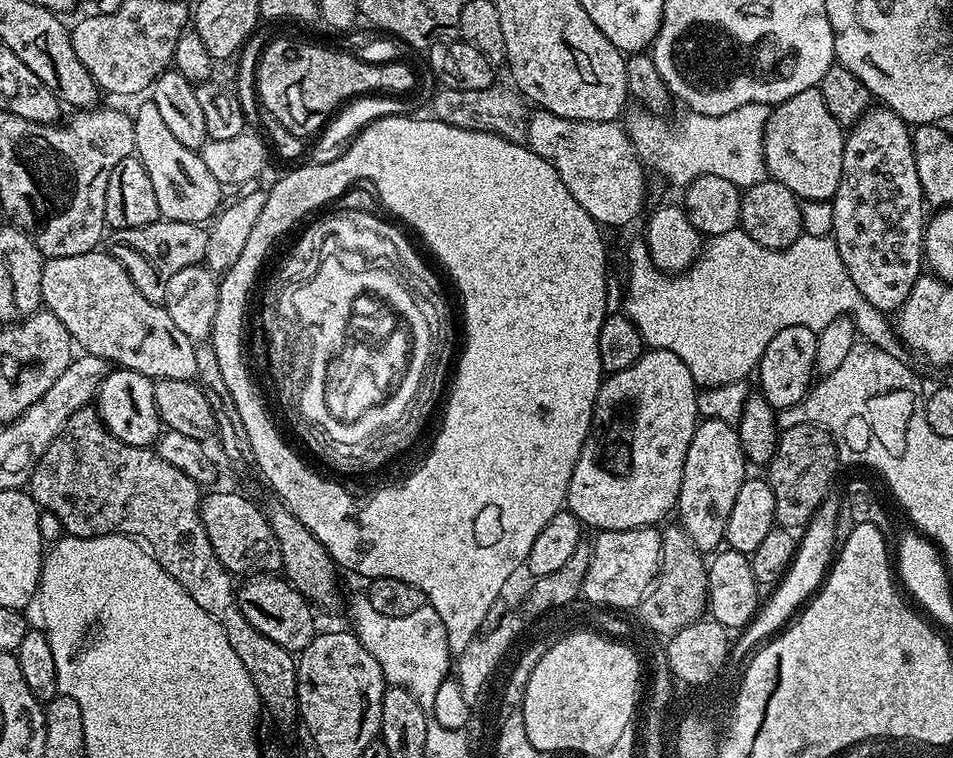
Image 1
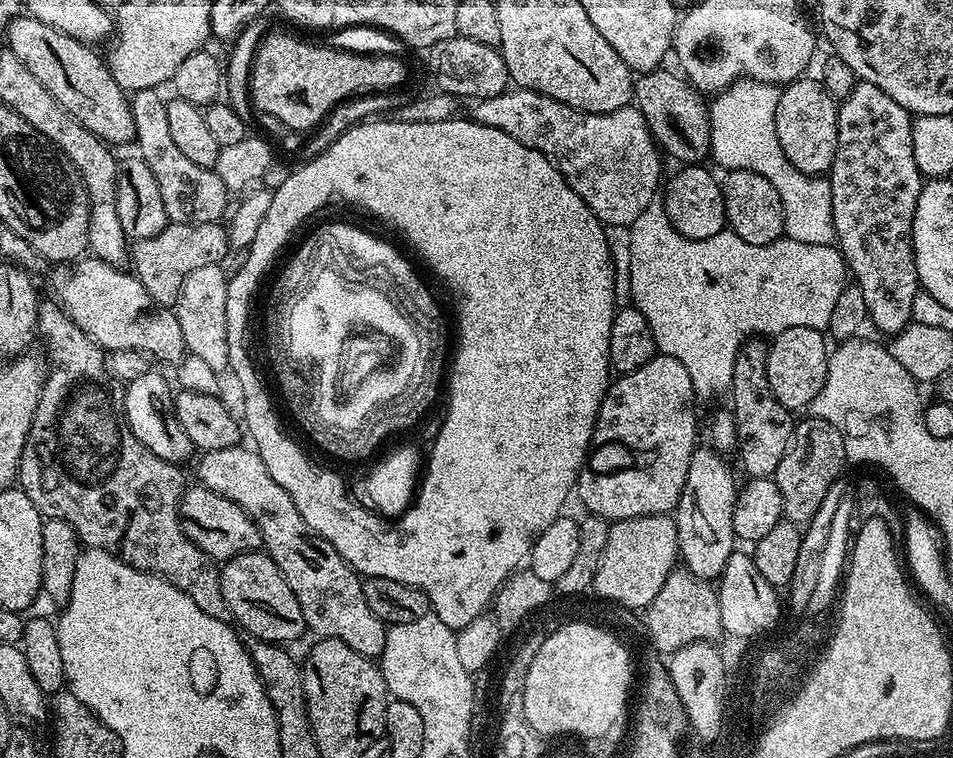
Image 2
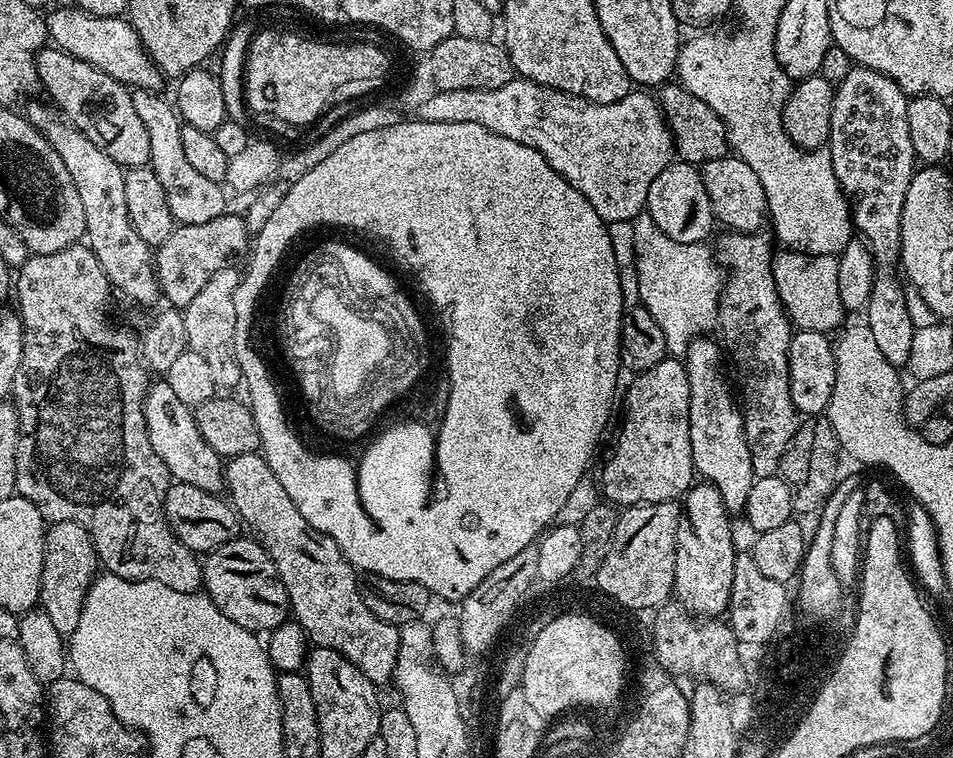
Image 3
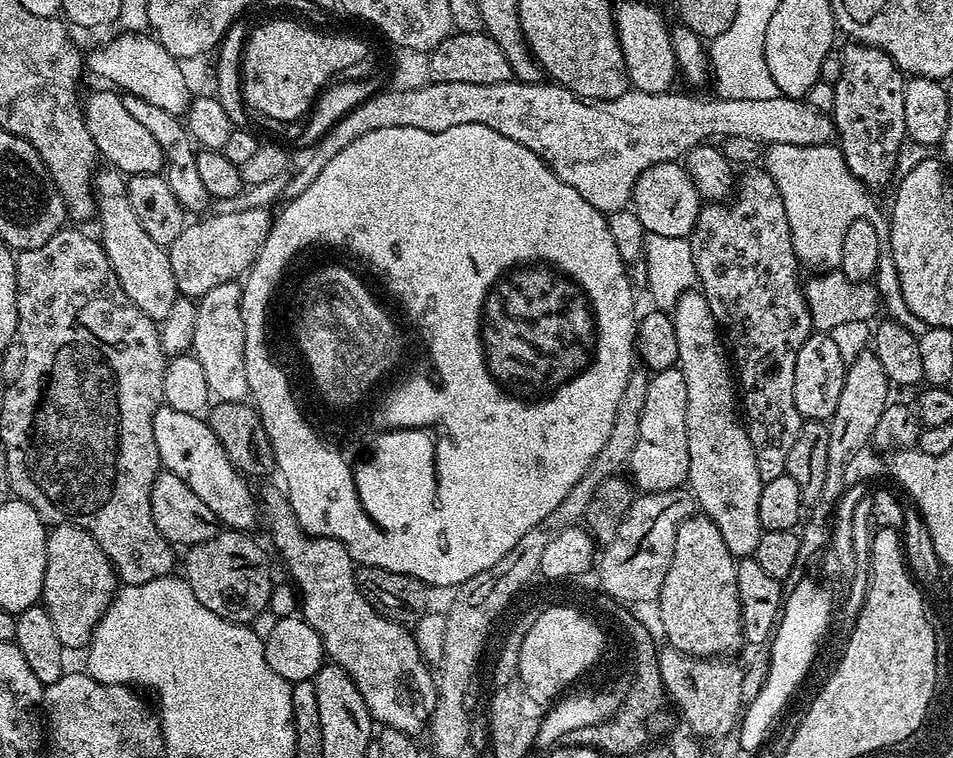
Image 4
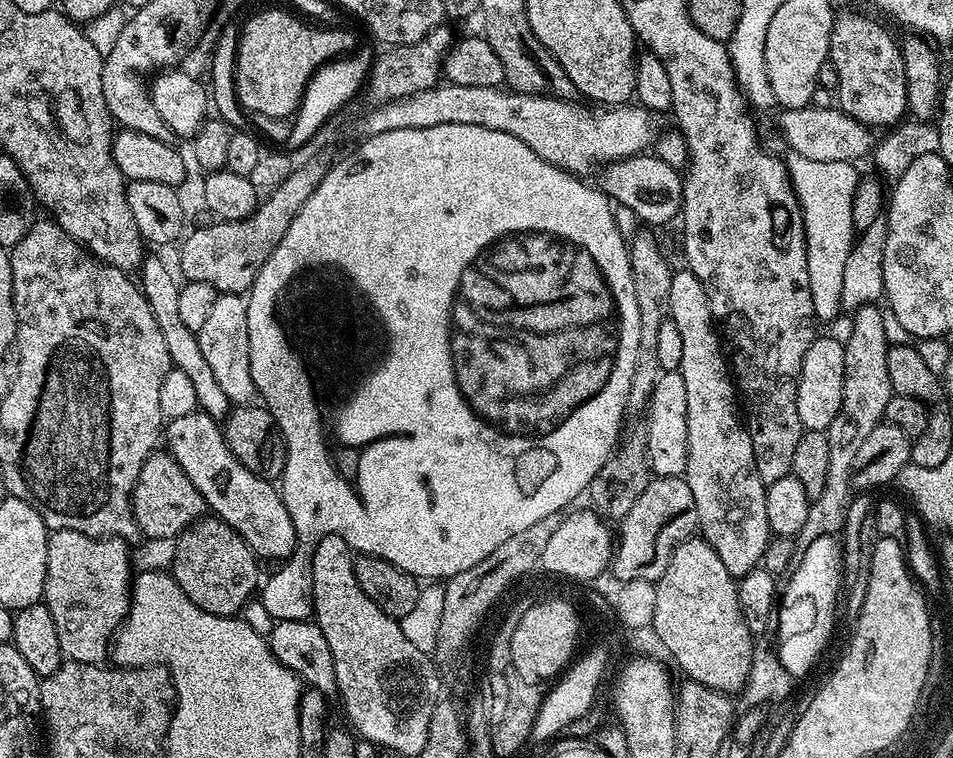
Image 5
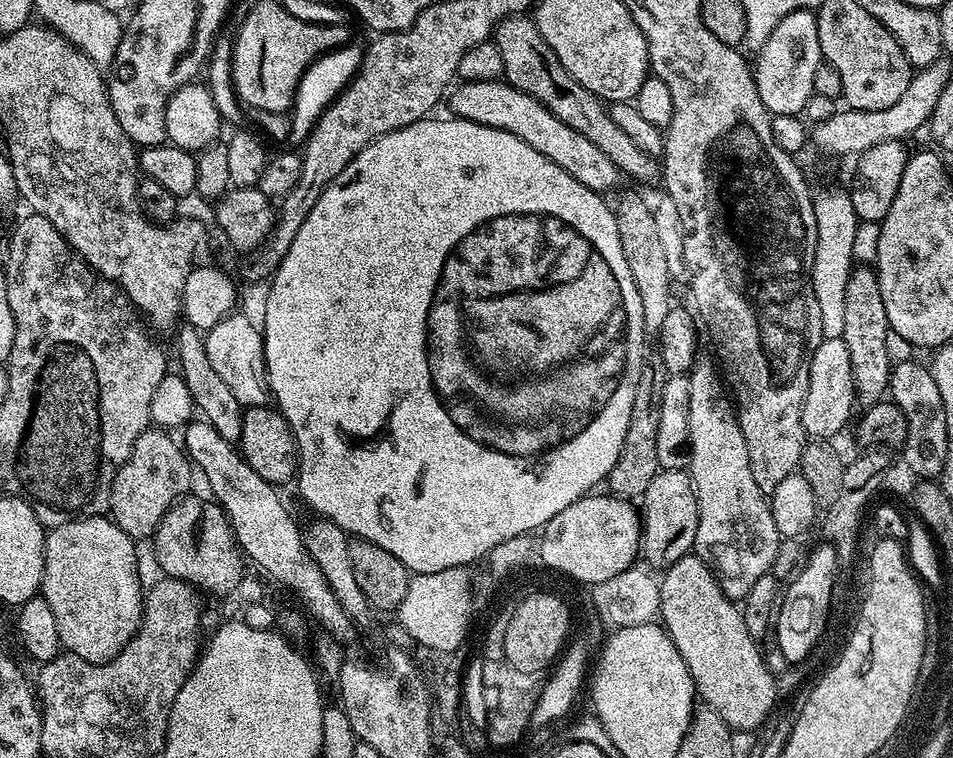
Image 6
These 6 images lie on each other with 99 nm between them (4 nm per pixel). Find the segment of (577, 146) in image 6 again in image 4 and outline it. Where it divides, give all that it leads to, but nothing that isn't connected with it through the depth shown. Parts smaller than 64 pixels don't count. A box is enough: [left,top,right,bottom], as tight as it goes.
[630,160,702,238]

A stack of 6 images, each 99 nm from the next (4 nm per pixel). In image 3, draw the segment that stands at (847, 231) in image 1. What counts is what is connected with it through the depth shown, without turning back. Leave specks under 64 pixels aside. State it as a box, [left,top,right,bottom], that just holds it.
[826,66,918,366]

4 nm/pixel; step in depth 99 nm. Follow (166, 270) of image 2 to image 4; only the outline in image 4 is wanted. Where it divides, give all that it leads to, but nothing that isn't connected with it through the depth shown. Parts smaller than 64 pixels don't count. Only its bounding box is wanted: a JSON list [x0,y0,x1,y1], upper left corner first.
[167,208,274,298]

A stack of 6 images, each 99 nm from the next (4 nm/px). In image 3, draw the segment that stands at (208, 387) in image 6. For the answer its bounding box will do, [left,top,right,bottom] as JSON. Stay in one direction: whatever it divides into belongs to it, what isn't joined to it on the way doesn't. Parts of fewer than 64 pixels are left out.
[26,104,161,304]

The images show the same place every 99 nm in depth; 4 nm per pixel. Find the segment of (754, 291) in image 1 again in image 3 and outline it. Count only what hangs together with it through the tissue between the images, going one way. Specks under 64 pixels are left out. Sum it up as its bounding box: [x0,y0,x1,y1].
[631,214,846,357]

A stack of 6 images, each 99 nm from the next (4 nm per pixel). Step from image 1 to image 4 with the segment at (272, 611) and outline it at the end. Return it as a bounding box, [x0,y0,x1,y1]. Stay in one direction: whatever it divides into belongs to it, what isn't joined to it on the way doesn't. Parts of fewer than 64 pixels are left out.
[182,530,272,625]

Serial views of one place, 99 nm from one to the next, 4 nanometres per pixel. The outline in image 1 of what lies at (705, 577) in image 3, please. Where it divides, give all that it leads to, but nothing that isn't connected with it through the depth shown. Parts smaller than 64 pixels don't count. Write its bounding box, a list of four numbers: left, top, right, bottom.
[678,419,750,553]

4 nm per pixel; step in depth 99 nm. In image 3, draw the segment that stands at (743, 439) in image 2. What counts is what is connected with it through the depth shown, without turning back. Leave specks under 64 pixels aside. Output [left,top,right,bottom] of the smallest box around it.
[714,230,802,478]

